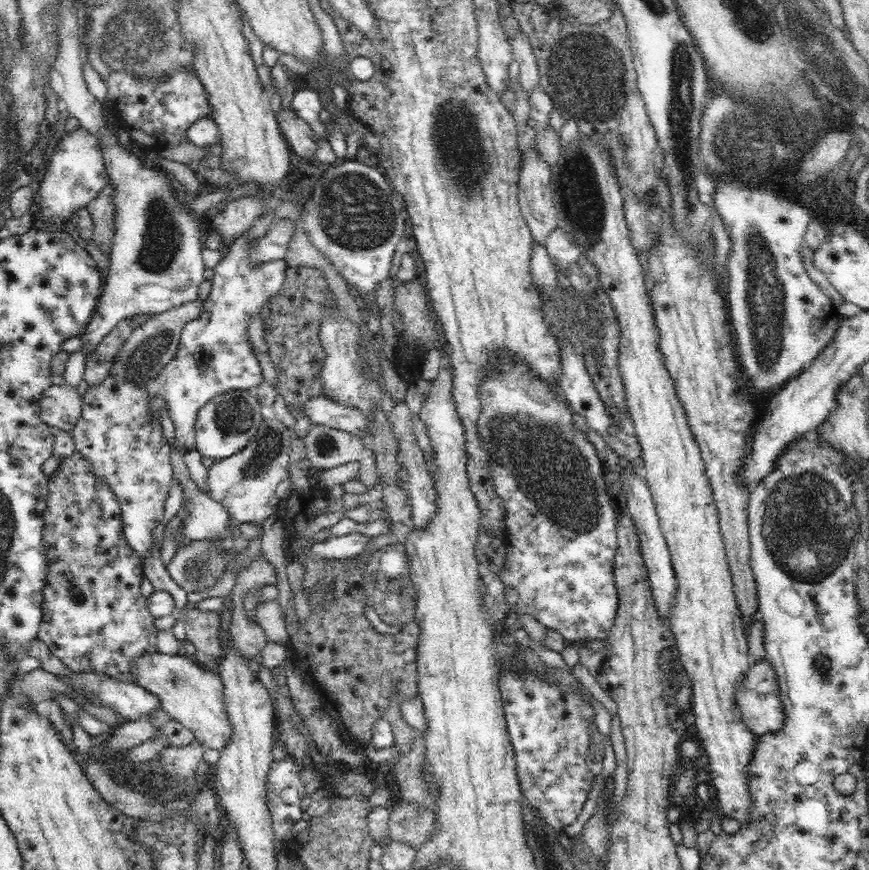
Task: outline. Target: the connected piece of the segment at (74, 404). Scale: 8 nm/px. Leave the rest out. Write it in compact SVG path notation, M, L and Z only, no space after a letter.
M52 385L40 396L40 417L52 428L70 432L83 410L82 396L72 385Z

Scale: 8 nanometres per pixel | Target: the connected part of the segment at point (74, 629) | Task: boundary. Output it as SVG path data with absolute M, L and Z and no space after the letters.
M76 449L71 456L61 457L58 470L48 478L47 503L43 512L42 546L47 558L47 573L45 574L43 586L43 614L42 623L37 638L48 646L48 649L72 672L84 672L84 670L97 670L99 674L113 676L114 679L121 679L123 674L130 672L132 662L142 654L154 654L158 652L156 645L158 630L154 627L154 617L147 608L146 598L142 596L140 586L146 583L143 569L144 557L136 553L124 535L122 526L122 511L120 502L112 487L104 479L96 476L94 467L90 461Z

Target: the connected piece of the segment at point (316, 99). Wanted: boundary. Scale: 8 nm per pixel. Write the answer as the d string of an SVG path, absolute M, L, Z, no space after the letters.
M299 90L294 92L290 106L296 111L296 114L303 118L310 126L310 129L316 136L325 136L326 124L320 120L320 110L322 110L322 101L319 90Z

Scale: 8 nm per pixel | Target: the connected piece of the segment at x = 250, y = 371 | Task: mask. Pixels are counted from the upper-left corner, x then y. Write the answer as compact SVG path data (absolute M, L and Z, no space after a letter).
M273 212L264 213L258 217L259 232L256 232L252 227L252 230L250 228L246 234L239 236L229 245L228 253L222 257L219 264L214 268L212 288L209 296L204 301L204 312L200 314L200 318L196 318L196 320L192 320L184 326L176 354L172 357L172 360L156 378L150 378L146 382L150 398L158 396L166 401L167 410L175 428L176 449L178 450L183 450L184 447L196 447L195 424L198 412L216 394L230 389L254 390L262 384L262 380L265 380L259 360L253 353L254 347L249 341L247 320L250 316L259 314L262 305L282 288L288 265L284 259L280 258L264 262L260 267L253 267L250 261L250 248L252 248L254 240L258 240L260 236L268 232L273 219Z

